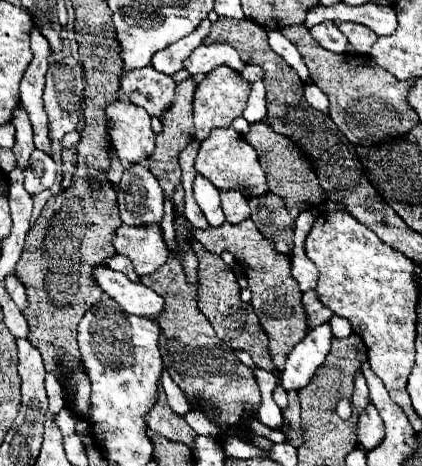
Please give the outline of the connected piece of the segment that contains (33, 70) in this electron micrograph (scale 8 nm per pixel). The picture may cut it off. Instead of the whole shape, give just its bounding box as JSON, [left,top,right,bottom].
[20,27,52,155]

